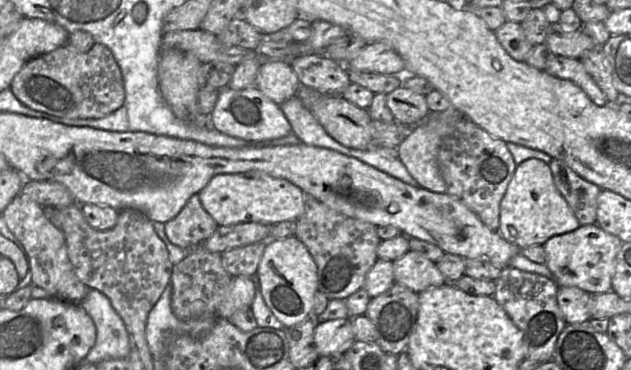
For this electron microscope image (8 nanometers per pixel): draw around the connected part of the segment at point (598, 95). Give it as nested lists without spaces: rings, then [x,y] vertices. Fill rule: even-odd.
[[[551,55],[544,71],[557,78],[572,81],[597,106],[602,107],[607,105],[606,96],[586,71],[580,59]]]

